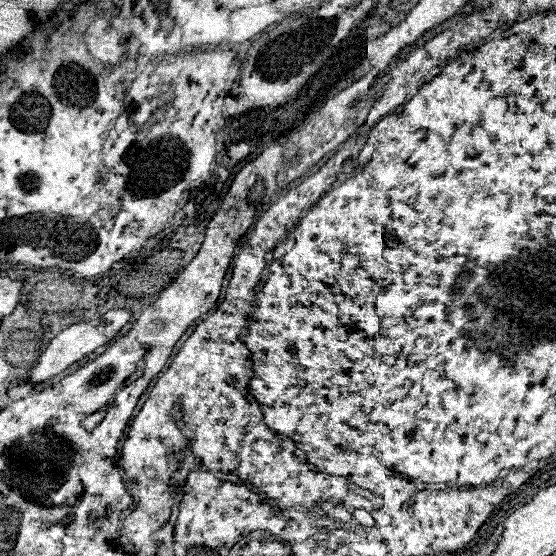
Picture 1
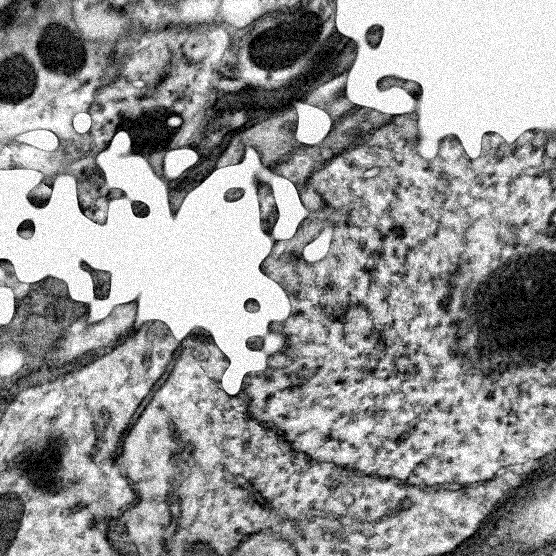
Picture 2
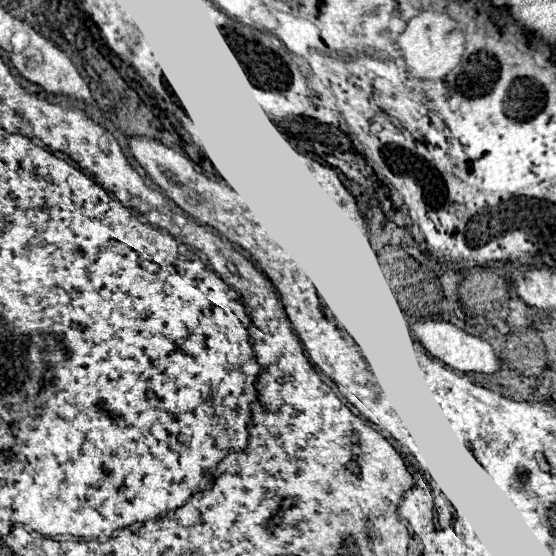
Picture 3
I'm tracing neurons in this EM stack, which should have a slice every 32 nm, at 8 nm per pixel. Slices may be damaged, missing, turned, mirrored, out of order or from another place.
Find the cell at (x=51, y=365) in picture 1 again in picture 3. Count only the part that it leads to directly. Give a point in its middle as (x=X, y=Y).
(x=465, y=353)

